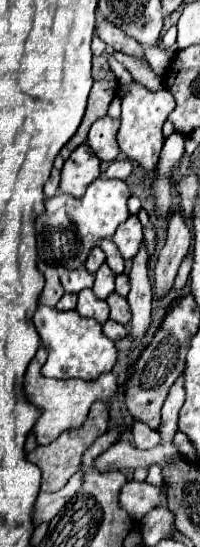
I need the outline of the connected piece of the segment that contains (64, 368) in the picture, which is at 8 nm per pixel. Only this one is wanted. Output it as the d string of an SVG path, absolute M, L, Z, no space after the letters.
M39 304L33 314L33 324L41 336L41 342L45 344L49 358L41 370L47 378L79 378L79 380L95 380L101 374L107 374L113 370L117 362L117 350L113 340L109 340L101 324L93 318L81 318L75 310L59 312L55 308Z

